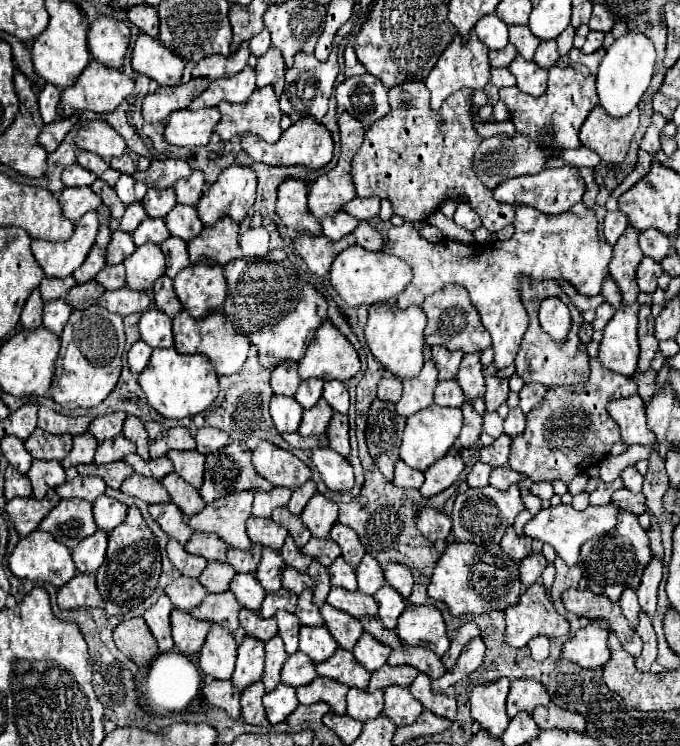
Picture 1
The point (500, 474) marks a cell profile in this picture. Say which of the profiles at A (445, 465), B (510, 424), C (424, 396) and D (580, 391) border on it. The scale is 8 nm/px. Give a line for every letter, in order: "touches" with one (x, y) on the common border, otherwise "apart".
A: apart
B: apart
C: apart
D: touches (516, 471)

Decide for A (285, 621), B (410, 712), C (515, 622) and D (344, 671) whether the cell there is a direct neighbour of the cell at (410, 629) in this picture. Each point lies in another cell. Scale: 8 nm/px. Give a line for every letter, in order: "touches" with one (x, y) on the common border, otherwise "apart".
A: apart
B: apart
C: apart
D: apart

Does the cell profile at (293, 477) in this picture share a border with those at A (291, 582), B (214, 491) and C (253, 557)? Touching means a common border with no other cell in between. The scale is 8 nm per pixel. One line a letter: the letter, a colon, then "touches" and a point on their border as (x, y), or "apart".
A: apart
B: touches (259, 473)
C: apart

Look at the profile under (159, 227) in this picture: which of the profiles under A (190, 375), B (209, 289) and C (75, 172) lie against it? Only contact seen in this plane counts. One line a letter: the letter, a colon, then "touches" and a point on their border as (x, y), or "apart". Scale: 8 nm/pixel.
A: apart
B: apart
C: apart

